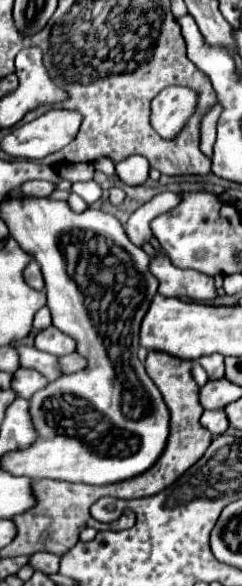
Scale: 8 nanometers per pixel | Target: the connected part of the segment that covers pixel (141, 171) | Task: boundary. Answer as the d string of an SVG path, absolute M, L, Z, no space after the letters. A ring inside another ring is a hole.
M128 157L118 163L118 177L128 185L142 185L148 179L148 161L144 157Z

